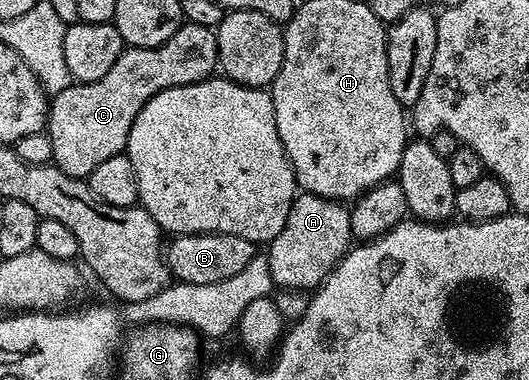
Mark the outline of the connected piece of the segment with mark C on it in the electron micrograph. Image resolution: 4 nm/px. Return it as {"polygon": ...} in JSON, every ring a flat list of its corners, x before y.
{"polygon":[[192,22,184,24,157,48,125,48,121,56,117,56,117,64,113,64,101,80,73,84,50,99,45,133,53,144,51,162,70,178,87,179,97,164,126,151,129,128,133,128,137,112,141,112,157,92,212,77,218,60,216,31]]}

